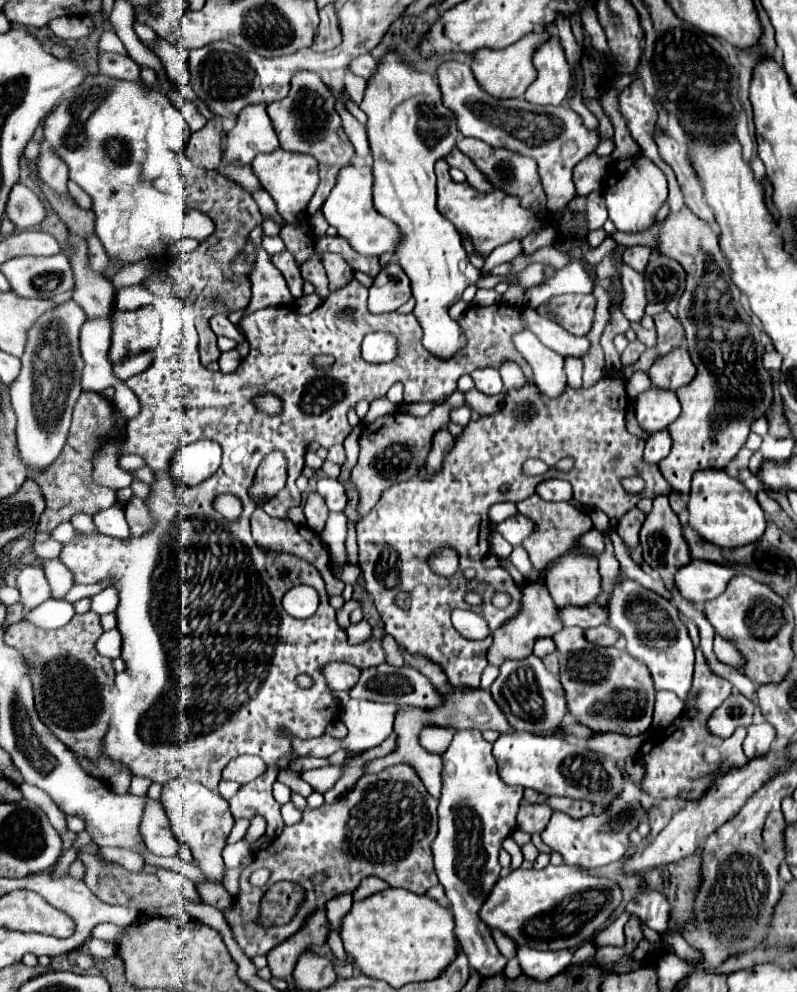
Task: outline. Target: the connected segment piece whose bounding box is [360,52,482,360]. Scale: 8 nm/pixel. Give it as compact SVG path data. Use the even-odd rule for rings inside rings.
M396 52L382 56L376 72L368 78L360 108L368 114L366 132L374 158L374 206L396 222L404 234L396 256L412 282L416 298L412 314L424 330L422 344L436 358L448 360L466 346L466 336L460 324L448 316L448 310L470 284L482 278L482 270L470 264L452 222L436 210L434 164L458 140L456 118L442 106L438 82L430 74L416 72Z

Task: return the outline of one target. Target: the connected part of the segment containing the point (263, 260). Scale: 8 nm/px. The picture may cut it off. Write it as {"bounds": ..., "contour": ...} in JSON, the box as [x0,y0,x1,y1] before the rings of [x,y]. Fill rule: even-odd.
{"bounds":[244,226,294,316],"contour":[[[257,226],[252,232],[250,232],[250,238],[254,240],[256,244],[256,250],[258,250],[258,262],[256,262],[256,268],[250,276],[250,282],[252,282],[252,298],[250,298],[250,304],[248,308],[244,310],[244,316],[246,314],[252,314],[260,308],[266,308],[266,306],[288,306],[294,302],[290,290],[288,290],[288,284],[284,282],[280,270],[276,270],[276,266],[272,266],[272,262],[268,260],[268,254],[262,250],[262,226]]]}

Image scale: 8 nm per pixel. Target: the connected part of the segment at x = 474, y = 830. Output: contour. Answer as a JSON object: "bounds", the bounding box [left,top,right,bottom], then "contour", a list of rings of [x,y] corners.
{"bounds":[432,730,522,976],"contour":[[[460,730],[450,748],[442,754],[442,762],[444,784],[438,806],[438,836],[432,842],[436,874],[452,904],[456,938],[468,956],[470,966],[482,976],[496,976],[502,974],[506,960],[496,950],[492,932],[480,922],[478,912],[500,878],[502,866],[498,862],[498,850],[502,848],[504,838],[516,828],[522,788],[502,782],[492,756],[492,744],[482,738],[480,730]]]}

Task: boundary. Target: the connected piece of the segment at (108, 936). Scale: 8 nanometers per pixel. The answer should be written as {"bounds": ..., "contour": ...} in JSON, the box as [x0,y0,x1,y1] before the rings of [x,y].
{"bounds":[91,923,120,943],"contour":[[[102,923],[95,926],[91,935],[95,938],[102,938],[102,940],[108,940],[115,943],[115,939],[118,936],[120,929],[118,926],[110,923]]]}

